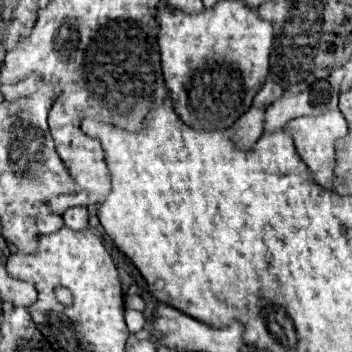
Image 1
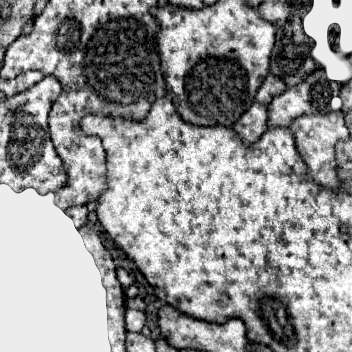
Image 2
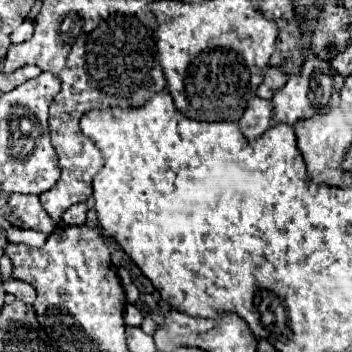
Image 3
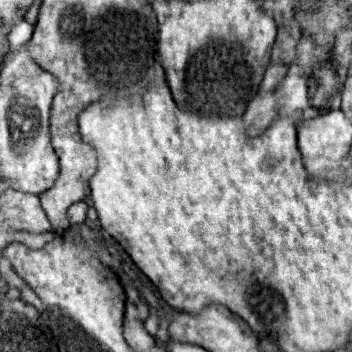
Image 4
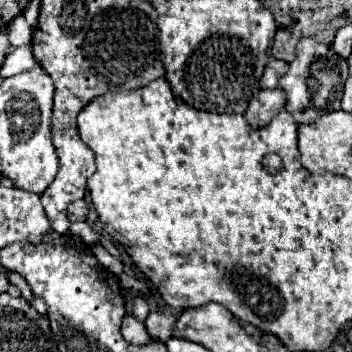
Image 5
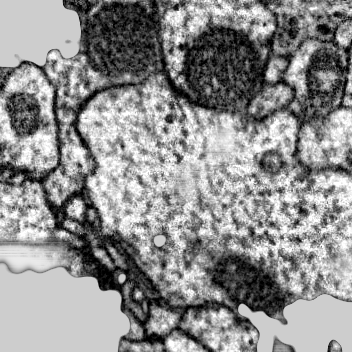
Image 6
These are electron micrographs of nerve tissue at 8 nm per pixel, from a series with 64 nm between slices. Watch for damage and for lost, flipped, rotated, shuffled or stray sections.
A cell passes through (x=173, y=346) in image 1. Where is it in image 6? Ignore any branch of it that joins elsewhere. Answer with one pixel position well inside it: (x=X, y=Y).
(x=243, y=345)

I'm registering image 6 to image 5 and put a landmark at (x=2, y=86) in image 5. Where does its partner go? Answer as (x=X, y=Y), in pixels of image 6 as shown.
(x=2, y=86)

